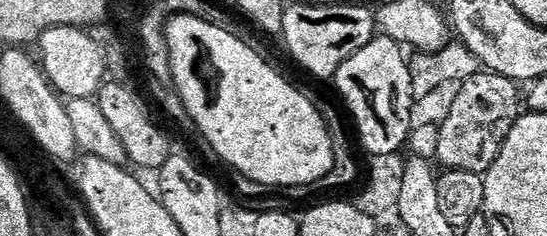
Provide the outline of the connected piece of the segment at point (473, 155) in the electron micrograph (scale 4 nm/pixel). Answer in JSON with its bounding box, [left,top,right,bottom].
[435,69,521,175]

